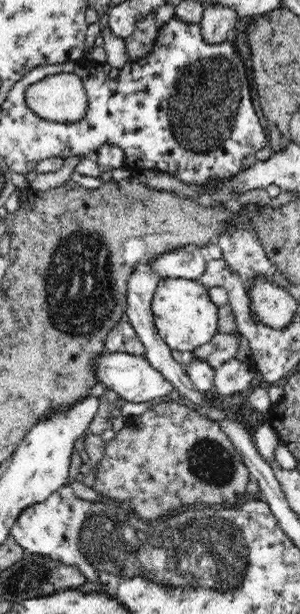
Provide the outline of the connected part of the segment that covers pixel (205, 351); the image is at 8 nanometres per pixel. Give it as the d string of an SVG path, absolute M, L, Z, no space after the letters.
M239 332L233 335L216 333L207 343L189 353L189 361L203 361L215 370L235 357L239 336Z

